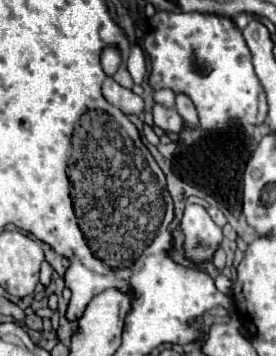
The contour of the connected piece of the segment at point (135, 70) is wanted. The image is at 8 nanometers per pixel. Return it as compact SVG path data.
M139 44L131 47L130 58L128 58L128 72L136 84L142 84L144 74L146 74L146 62L144 62L144 52Z

